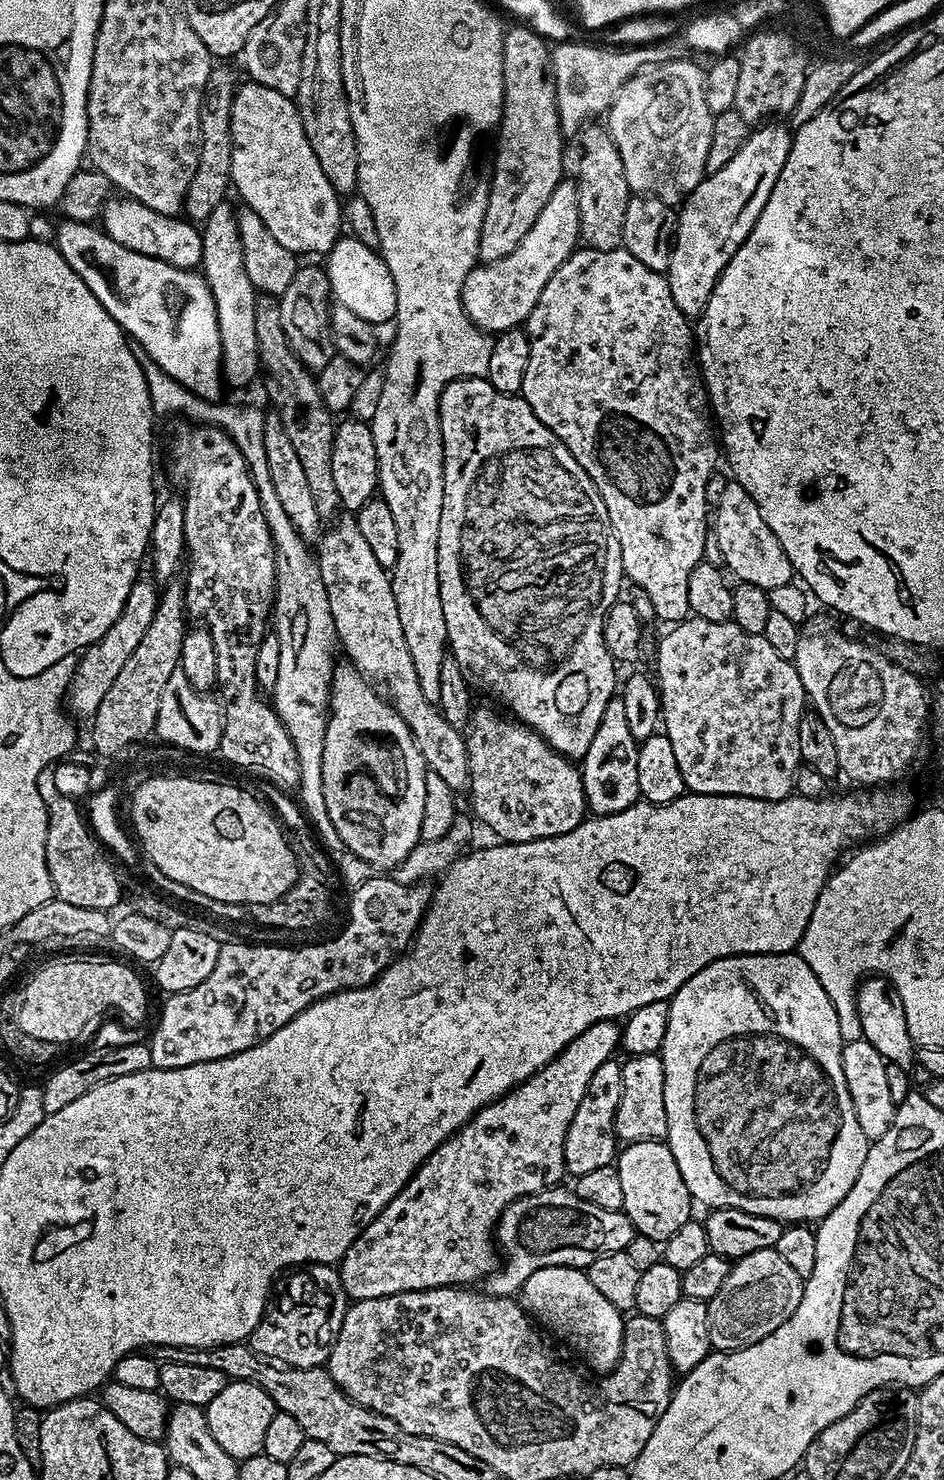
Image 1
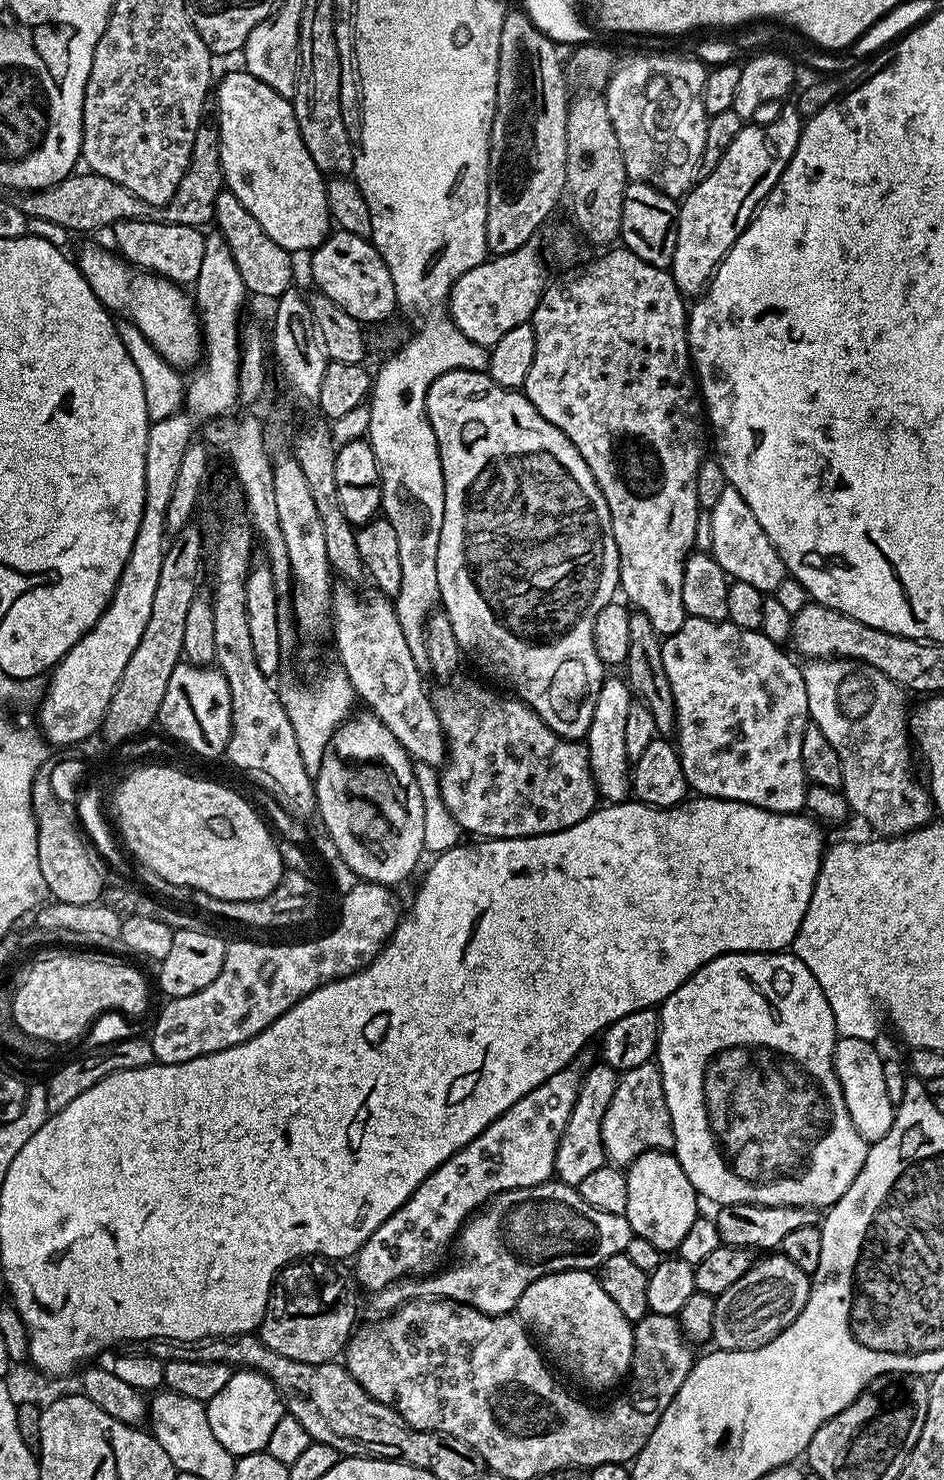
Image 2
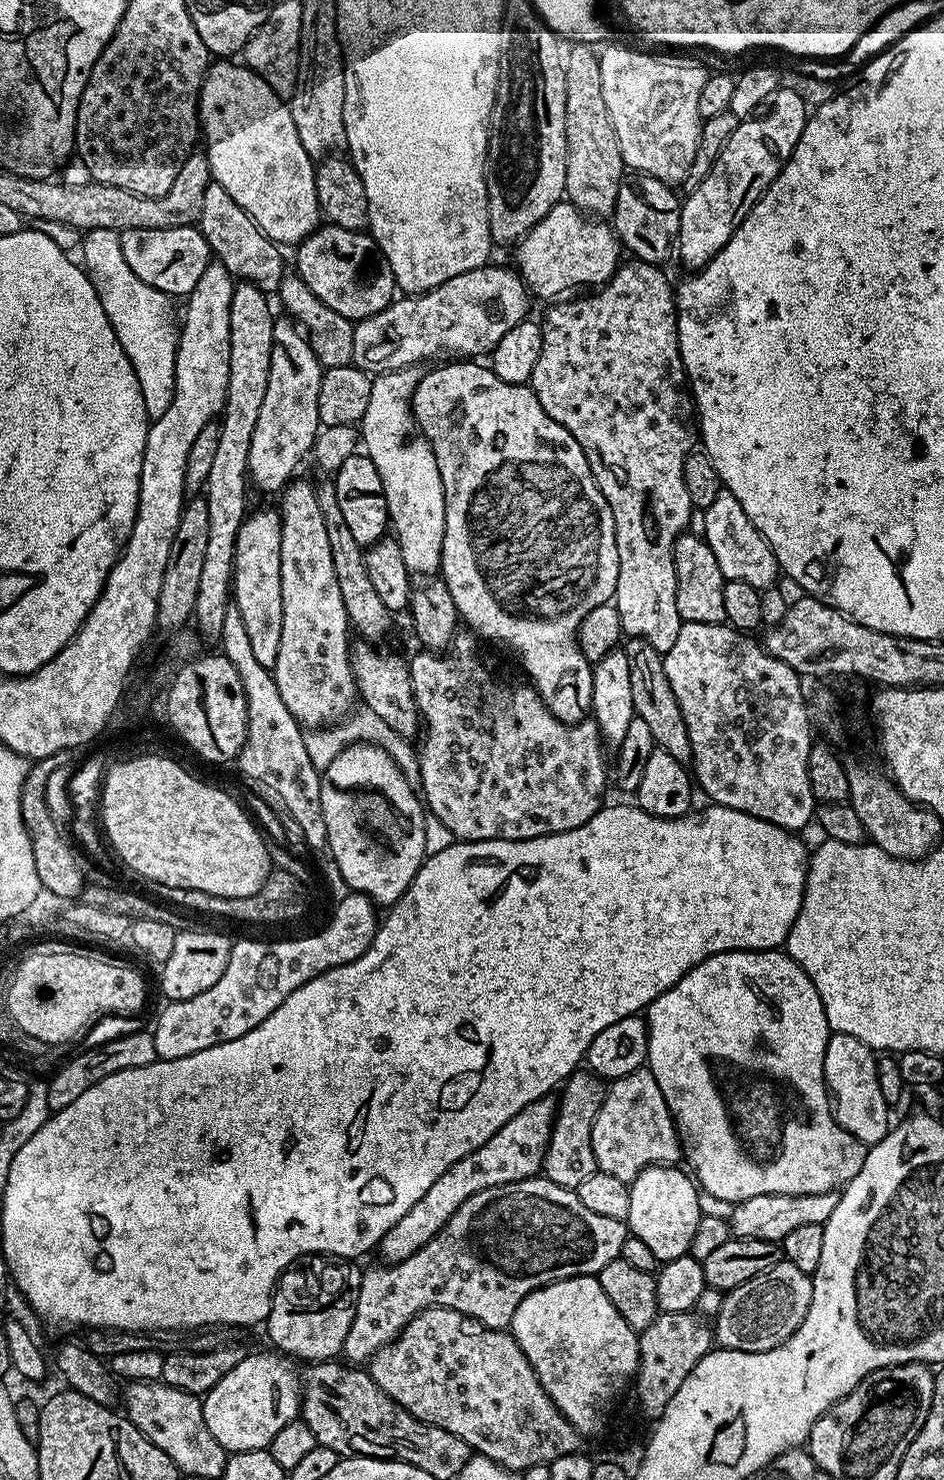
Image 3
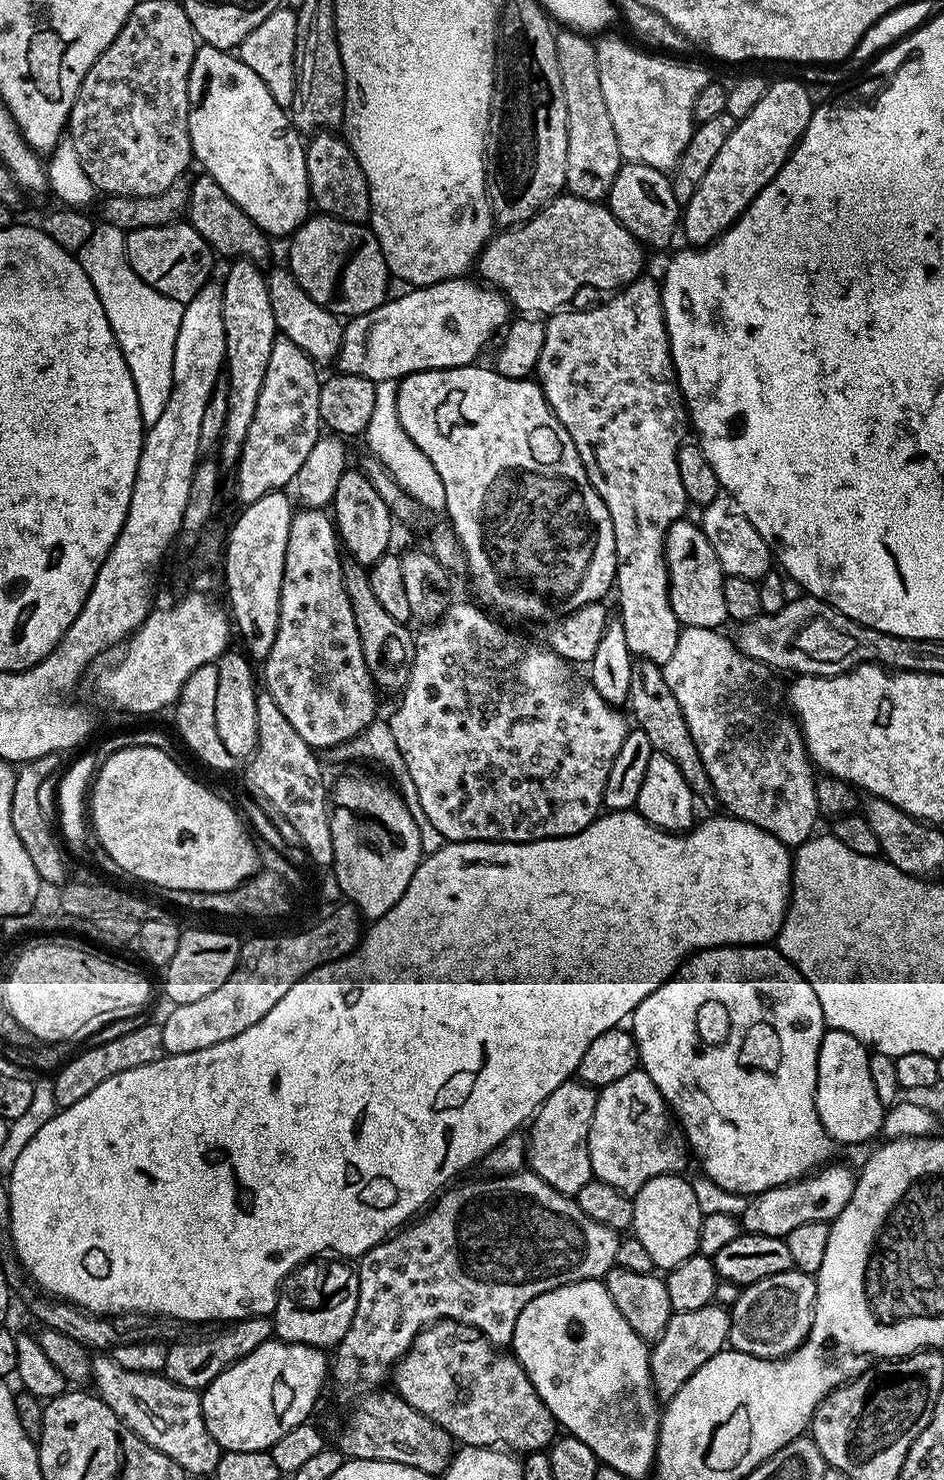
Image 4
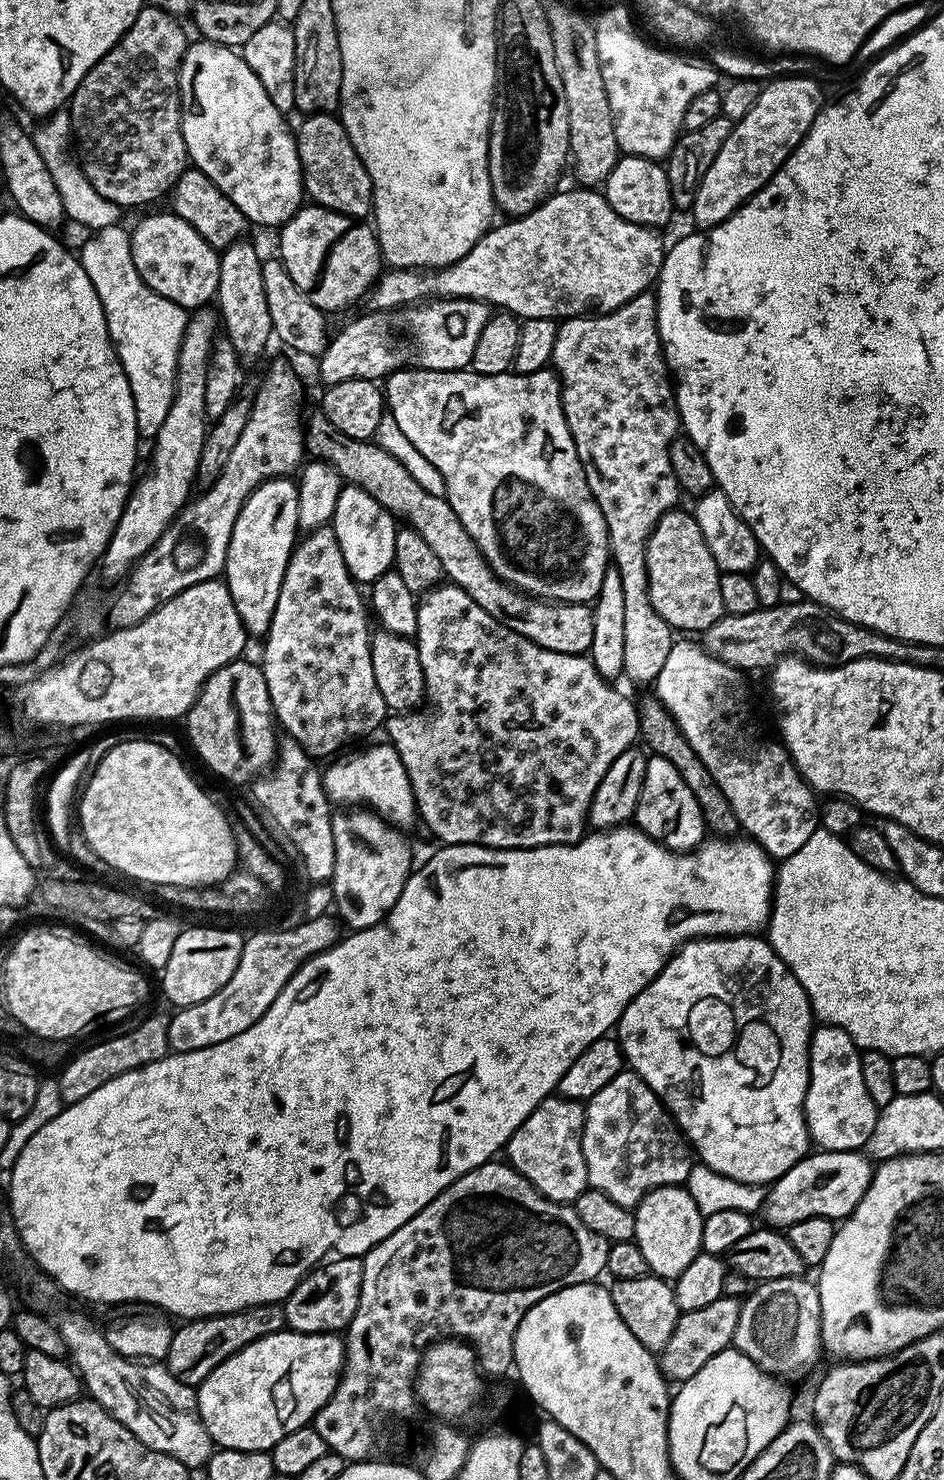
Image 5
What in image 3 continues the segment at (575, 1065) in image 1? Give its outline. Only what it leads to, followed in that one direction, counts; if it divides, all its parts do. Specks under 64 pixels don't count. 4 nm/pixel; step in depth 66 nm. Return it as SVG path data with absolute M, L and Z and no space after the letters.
M551 1095L535 1100L533 1104L514 1114L506 1122L506 1126L502 1126L502 1130L494 1134L494 1138L478 1146L478 1150L466 1154L466 1158L454 1162L454 1166L450 1166L450 1170L446 1170L442 1178L438 1178L438 1182L434 1182L434 1186L430 1186L430 1190L426 1190L426 1194L422 1194L422 1198L418 1198L418 1202L414 1202L414 1206L410 1206L410 1210L406 1210L406 1214L398 1218L398 1222L394 1222L394 1226L390 1226L378 1245L378 1253L384 1259L381 1261L397 1264L410 1258L410 1254L414 1254L422 1246L426 1246L430 1238L437 1236L454 1210L458 1210L458 1206L462 1206L462 1202L466 1202L474 1194L499 1184L518 1182L537 1175L544 1167L544 1155L548 1149L557 1107L557 1101Z

